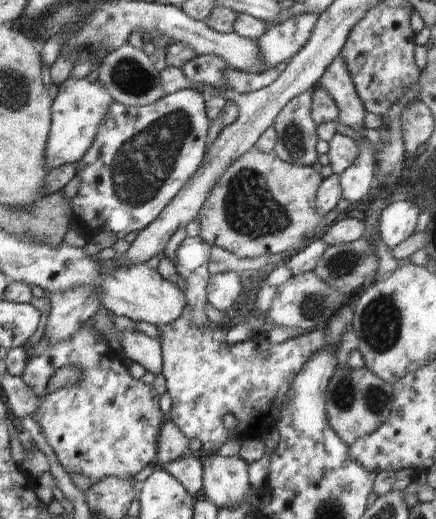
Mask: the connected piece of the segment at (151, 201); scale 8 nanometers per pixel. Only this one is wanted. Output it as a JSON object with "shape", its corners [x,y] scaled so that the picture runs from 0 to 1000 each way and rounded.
{"shape":[[[422,171],[330,206],[294,206],[259,197],[213,283],[183,314],[174,314],[172,341],[183,347],[183,362],[165,382],[165,422],[195,437],[204,457],[252,447],[257,455],[284,461],[300,447],[321,449],[362,422],[390,385],[429,358],[459,324],[475,289],[484,239],[472,220],[472,191],[452,173]]]}

